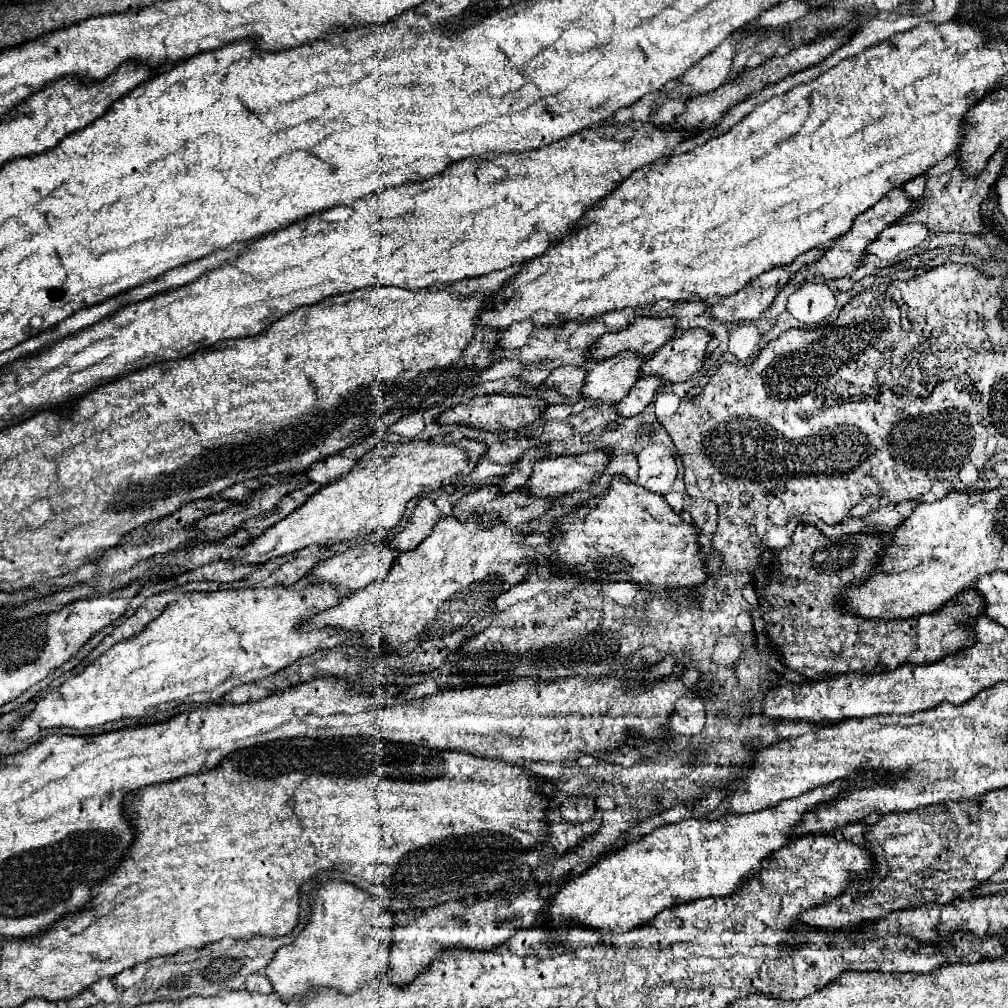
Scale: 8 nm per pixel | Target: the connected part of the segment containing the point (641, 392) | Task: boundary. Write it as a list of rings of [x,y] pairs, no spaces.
[[[652,374],[652,376],[646,376],[646,378],[640,378],[636,382],[636,386],[628,392],[626,398],[620,400],[620,404],[616,404],[616,410],[620,410],[622,416],[636,416],[640,414],[650,402],[654,402],[656,398],[656,390],[664,384],[662,376],[658,374]]]

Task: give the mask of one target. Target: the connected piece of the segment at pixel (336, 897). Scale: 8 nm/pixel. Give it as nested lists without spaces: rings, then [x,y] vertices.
[[[326,880],[318,886],[312,908],[314,914],[308,926],[292,944],[276,950],[272,962],[264,968],[264,976],[270,978],[274,992],[284,1002],[302,998],[318,988],[334,988],[350,996],[386,974],[392,948],[368,938],[368,932],[384,926],[384,906],[376,896],[346,882]]]

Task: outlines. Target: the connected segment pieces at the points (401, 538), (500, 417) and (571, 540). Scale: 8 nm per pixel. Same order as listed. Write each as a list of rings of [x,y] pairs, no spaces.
[[[422,498],[416,504],[416,508],[414,508],[414,512],[412,512],[406,528],[394,536],[392,548],[398,548],[402,552],[416,548],[428,534],[432,534],[432,528],[436,526],[436,522],[440,518],[442,518],[442,512],[434,504],[434,500]]]
[[[488,394],[488,396],[478,396],[472,398],[468,402],[458,404],[456,408],[446,410],[444,414],[438,416],[440,424],[468,424],[480,430],[498,430],[502,428],[512,428],[512,430],[520,430],[524,426],[530,426],[532,422],[536,422],[542,412],[548,408],[548,402],[538,398],[538,396],[512,396],[512,394]]]
[[[616,476],[610,484],[610,490],[602,496],[590,498],[584,506],[580,506],[576,512],[564,516],[560,520],[560,532],[550,540],[552,552],[546,556],[548,564],[560,564],[564,570],[582,572],[590,580],[602,580],[602,582],[638,582],[638,584],[666,584],[670,588],[674,586],[698,586],[706,580],[706,568],[704,568],[704,550],[698,542],[698,528],[692,522],[684,522],[682,516],[666,502],[664,496],[650,492],[634,482],[630,482],[626,476]]]

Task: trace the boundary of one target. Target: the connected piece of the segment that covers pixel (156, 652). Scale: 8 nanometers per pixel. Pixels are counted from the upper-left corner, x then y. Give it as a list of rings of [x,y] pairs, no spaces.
[[[302,578],[298,580],[296,584],[274,584],[270,588],[238,588],[238,590],[214,590],[214,592],[186,592],[178,602],[172,602],[164,608],[164,612],[154,620],[150,622],[140,634],[132,636],[130,640],[124,640],[124,642],[118,642],[116,646],[108,648],[100,658],[96,658],[90,666],[86,666],[86,670],[78,676],[72,676],[68,678],[62,686],[54,688],[52,692],[48,692],[42,700],[38,700],[34,712],[20,724],[16,726],[14,730],[14,738],[16,740],[26,740],[26,738],[32,738],[38,734],[38,730],[42,728],[56,728],[56,726],[68,726],[68,728],[92,728],[92,726],[100,726],[104,722],[110,722],[110,720],[120,720],[120,718],[150,718],[154,716],[156,712],[160,710],[172,710],[176,706],[180,706],[182,702],[188,704],[188,702],[212,702],[212,700],[220,700],[224,694],[228,694],[232,688],[236,686],[242,686],[242,684],[254,684],[266,676],[272,676],[276,672],[280,672],[282,668],[294,664],[298,658],[302,656],[310,656],[314,654],[316,650],[322,648],[322,642],[326,642],[326,638],[330,638],[332,634],[336,634],[338,630],[334,630],[332,626],[324,626],[324,628],[312,628],[312,630],[302,630],[302,624],[308,622],[314,614],[320,614],[324,612],[326,608],[332,608],[336,606],[344,596],[348,596],[350,590],[344,590],[340,592],[332,582],[322,582],[322,584],[316,584],[316,582],[310,582],[308,578]]]

